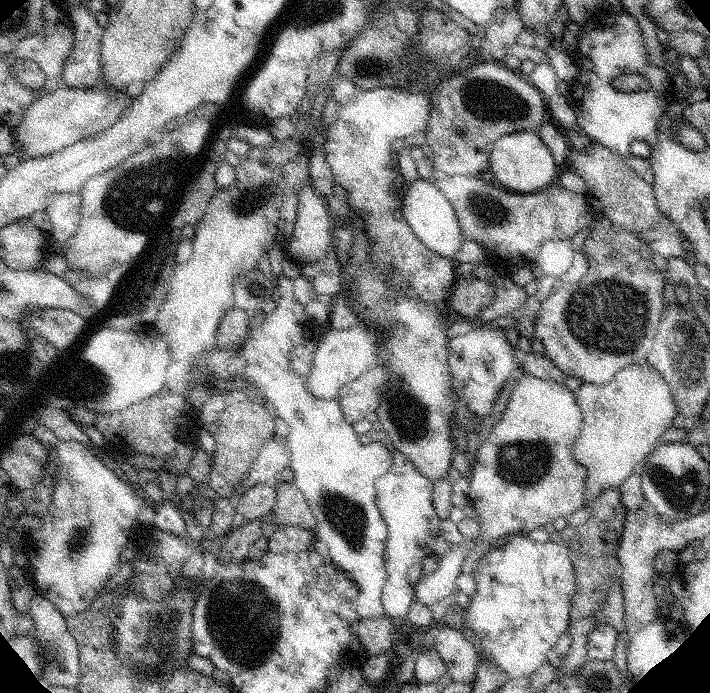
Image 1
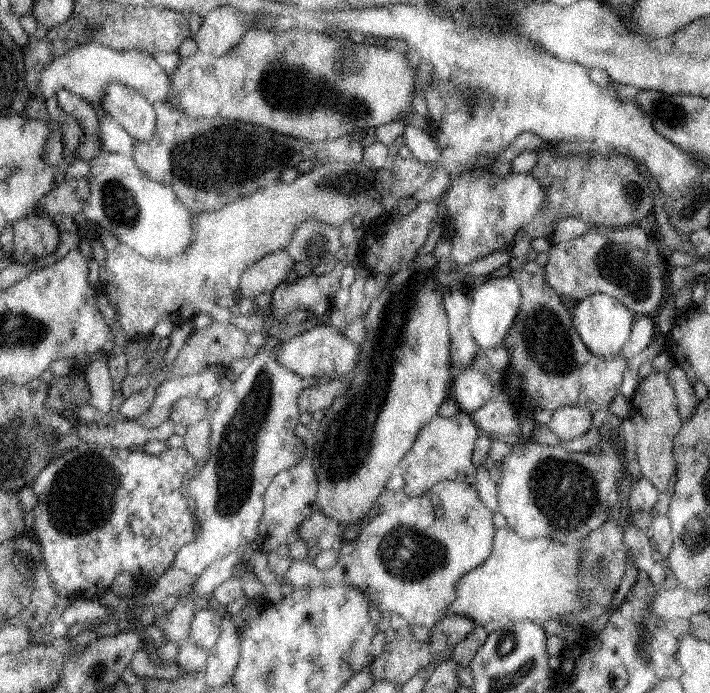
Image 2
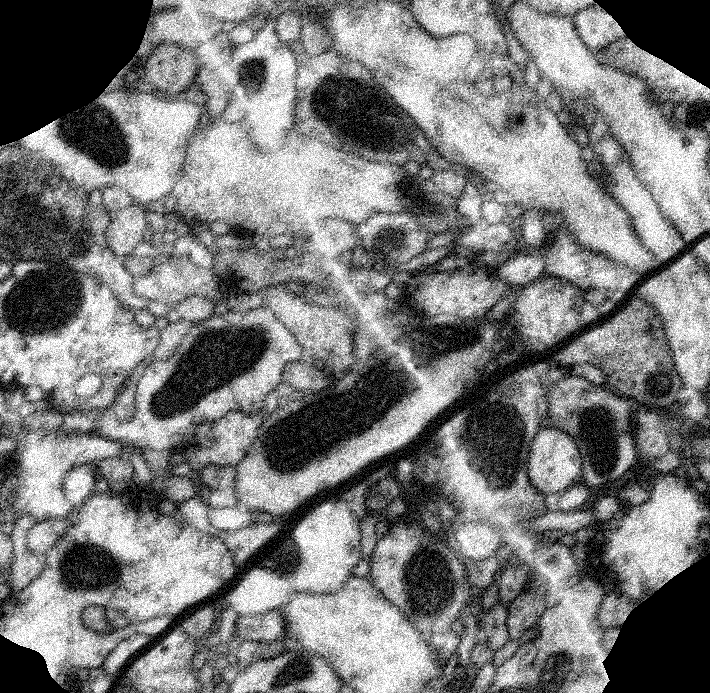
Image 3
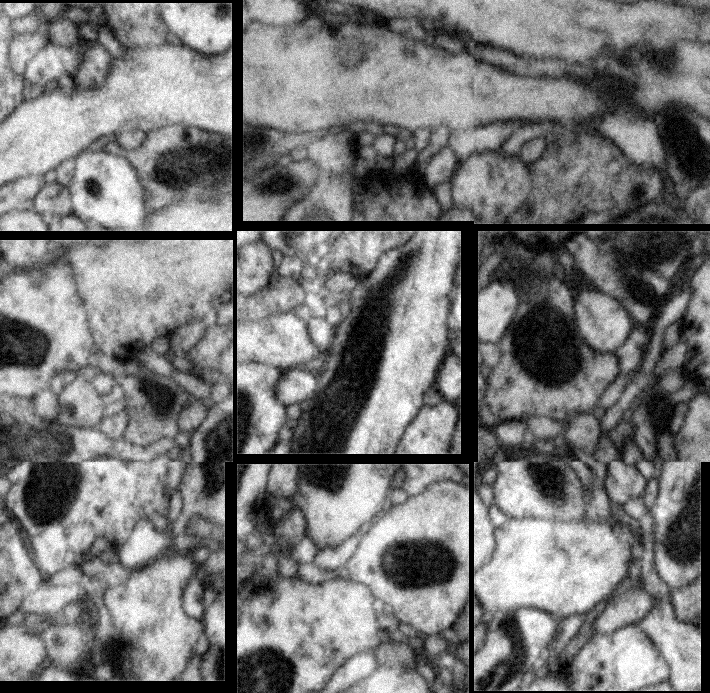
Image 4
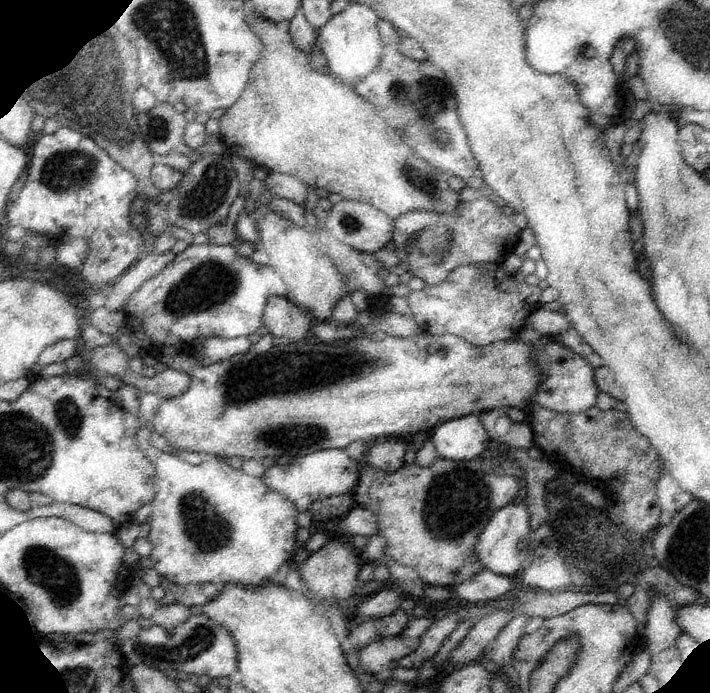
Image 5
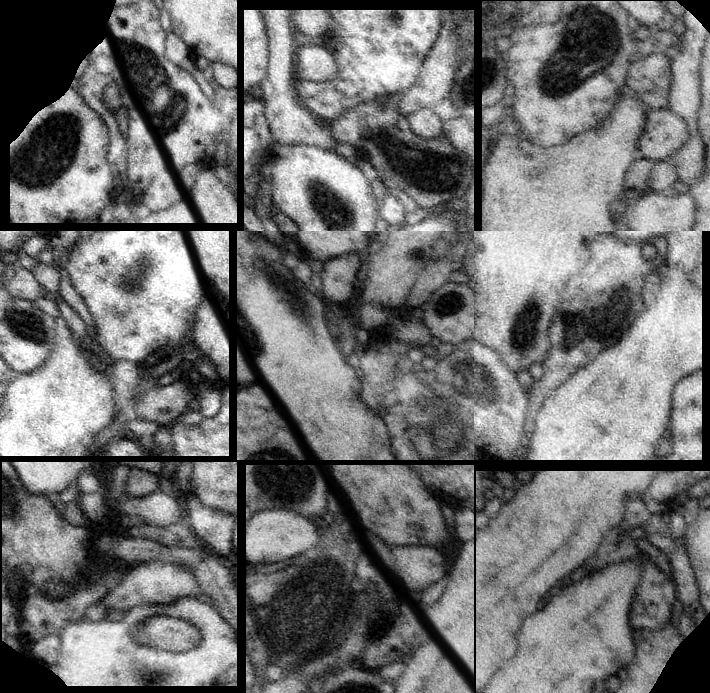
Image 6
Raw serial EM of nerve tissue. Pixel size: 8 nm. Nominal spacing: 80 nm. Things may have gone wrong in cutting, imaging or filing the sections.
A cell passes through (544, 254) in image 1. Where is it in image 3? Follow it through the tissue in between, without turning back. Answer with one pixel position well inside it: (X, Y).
(476, 541)

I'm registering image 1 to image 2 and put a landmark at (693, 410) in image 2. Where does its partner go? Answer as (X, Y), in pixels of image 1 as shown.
(646, 168)

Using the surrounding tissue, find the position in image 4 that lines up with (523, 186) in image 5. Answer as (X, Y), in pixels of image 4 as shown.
(317, 107)

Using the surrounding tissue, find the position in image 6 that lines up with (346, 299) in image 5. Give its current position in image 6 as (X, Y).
(376, 328)

